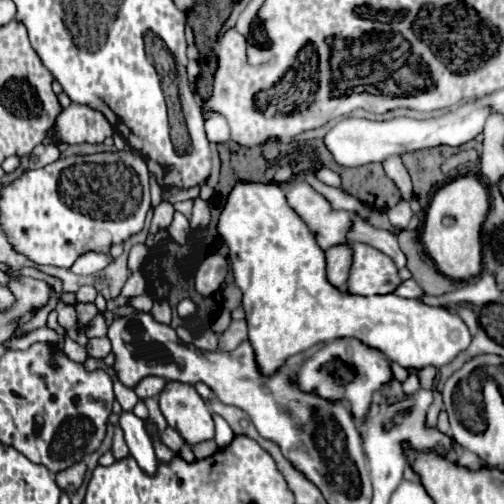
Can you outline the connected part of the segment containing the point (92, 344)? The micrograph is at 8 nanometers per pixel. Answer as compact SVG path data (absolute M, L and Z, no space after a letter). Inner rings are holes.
M107 337L93 338L89 340L86 349L89 356L103 359L111 352L111 343Z

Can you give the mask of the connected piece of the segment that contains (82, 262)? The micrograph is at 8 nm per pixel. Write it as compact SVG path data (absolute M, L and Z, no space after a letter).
M86 253L82 255L70 271L78 273L78 275L94 275L100 269L104 269L106 265L110 265L114 261L114 257L110 253Z

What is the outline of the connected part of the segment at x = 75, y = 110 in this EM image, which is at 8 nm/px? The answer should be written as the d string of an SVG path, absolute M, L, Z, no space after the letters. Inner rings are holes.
M70 103L56 121L56 133L50 135L54 141L66 141L70 145L90 141L98 143L110 137L114 129L110 129L108 119L94 109L88 109L80 103Z

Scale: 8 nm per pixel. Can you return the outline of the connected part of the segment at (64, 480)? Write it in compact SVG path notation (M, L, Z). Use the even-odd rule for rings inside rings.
M80 461L80 463L68 467L66 471L60 471L60 473L56 475L56 485L58 485L62 491L66 491L68 495L72 495L72 493L82 485L84 473L86 473L86 465Z

